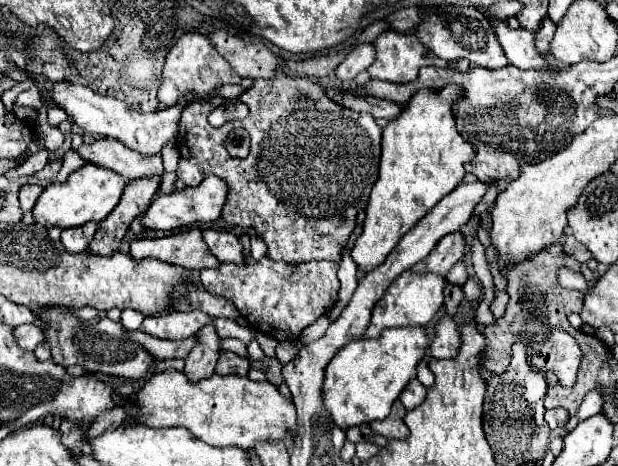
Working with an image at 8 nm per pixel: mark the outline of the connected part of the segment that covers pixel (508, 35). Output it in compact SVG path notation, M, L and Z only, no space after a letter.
M493 21L497 39L511 65L519 69L555 69L537 49L533 33L527 29L509 29L505 21Z

